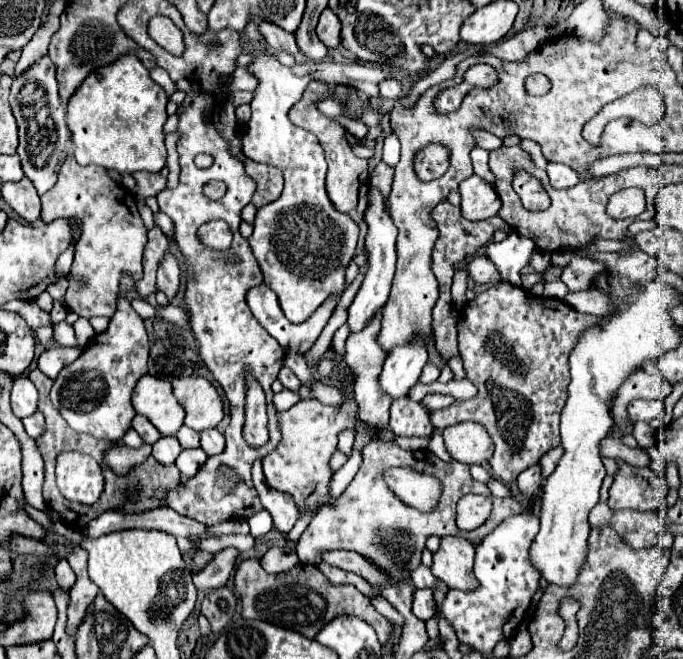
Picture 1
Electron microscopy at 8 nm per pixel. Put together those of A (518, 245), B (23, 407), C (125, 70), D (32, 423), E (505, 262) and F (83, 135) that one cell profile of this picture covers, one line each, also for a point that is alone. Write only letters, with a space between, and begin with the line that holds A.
A E
B
C F
D

